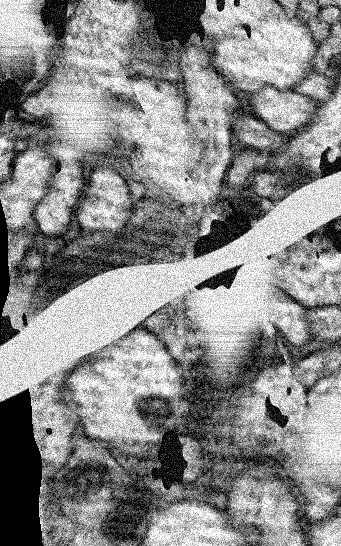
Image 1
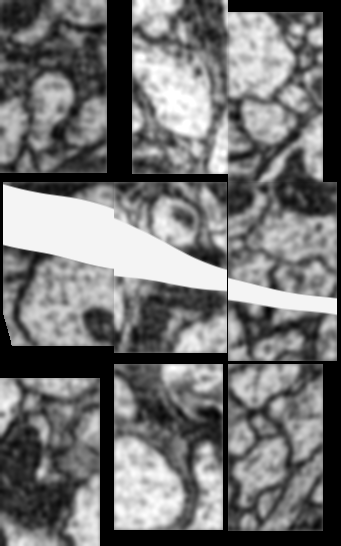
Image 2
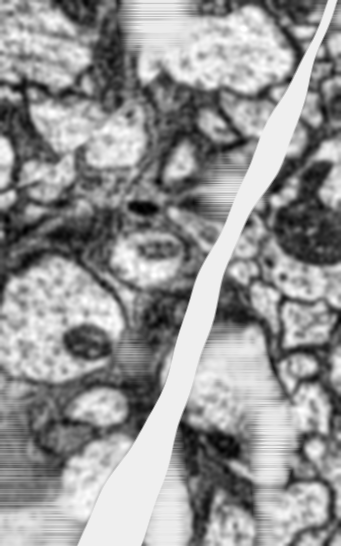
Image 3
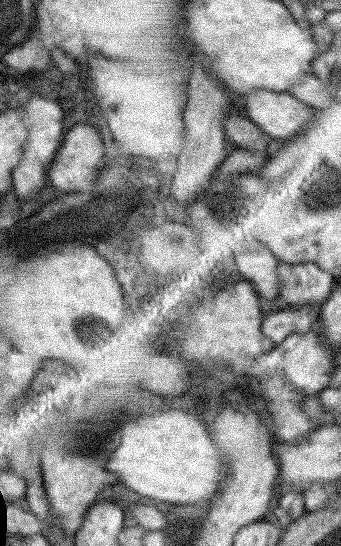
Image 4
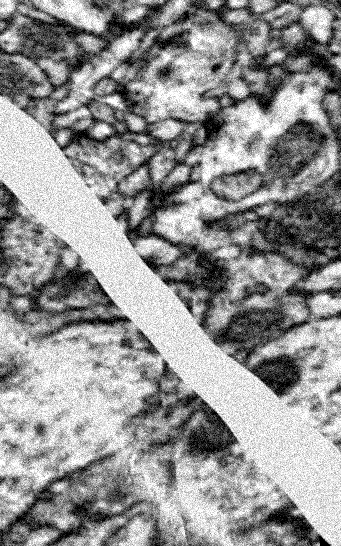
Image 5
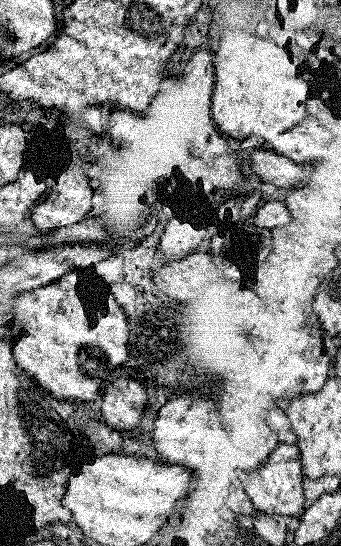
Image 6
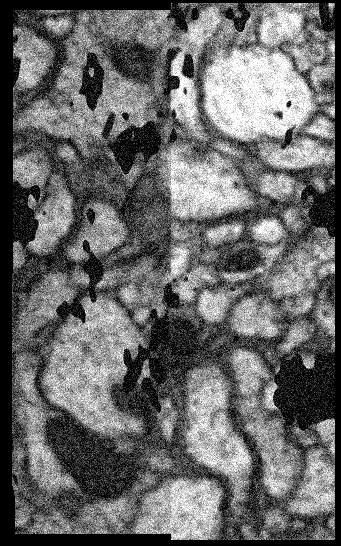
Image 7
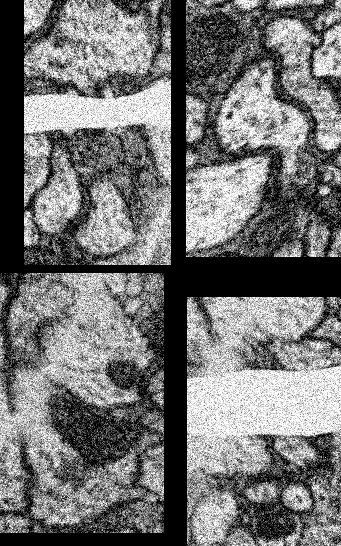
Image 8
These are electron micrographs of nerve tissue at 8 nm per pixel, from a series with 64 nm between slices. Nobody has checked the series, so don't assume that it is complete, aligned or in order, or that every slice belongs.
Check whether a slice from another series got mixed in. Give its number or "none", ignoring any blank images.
5

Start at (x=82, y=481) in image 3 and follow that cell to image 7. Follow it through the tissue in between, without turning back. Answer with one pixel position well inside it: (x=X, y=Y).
(x=175, y=521)

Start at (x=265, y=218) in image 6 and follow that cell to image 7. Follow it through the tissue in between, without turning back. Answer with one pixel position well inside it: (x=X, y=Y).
(x=267, y=230)

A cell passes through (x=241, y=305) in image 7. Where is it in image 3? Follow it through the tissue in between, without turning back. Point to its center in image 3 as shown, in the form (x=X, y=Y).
(x=264, y=300)

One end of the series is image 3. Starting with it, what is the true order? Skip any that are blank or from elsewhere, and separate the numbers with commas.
3, 2, 4, 1, 6, 8, 7

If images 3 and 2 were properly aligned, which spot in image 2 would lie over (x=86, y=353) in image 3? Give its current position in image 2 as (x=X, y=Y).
(x=96, y=331)

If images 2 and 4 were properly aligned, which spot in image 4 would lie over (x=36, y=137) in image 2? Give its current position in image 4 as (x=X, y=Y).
(x=22, y=172)

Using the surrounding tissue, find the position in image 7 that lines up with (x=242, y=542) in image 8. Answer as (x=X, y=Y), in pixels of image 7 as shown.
(x=196, y=273)

